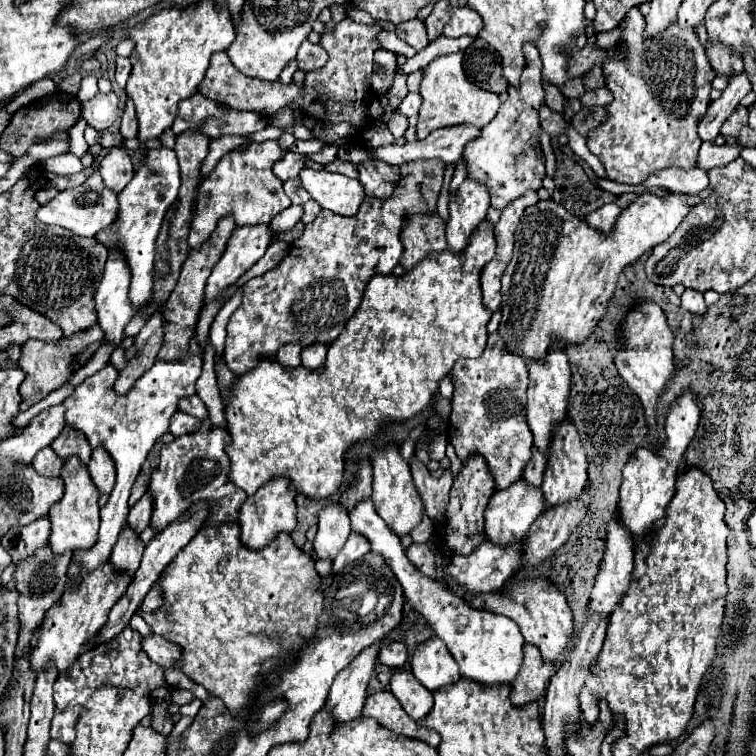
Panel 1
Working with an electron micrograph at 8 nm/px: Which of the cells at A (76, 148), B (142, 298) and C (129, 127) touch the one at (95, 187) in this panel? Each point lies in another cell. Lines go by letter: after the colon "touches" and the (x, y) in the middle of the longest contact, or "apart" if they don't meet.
A: apart
B: touches (113, 219)
C: apart

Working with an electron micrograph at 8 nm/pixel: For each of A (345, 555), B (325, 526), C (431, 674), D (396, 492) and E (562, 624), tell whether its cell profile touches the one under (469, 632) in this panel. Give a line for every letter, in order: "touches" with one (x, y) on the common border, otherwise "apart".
A: touches (364, 537)
B: touches (349, 521)
C: touches (451, 654)
D: touches (383, 519)
E: touches (498, 613)

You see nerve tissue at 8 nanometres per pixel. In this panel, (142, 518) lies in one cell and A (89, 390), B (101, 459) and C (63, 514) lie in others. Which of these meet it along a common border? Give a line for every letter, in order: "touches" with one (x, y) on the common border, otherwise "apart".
A: touches (127, 515)
B: apart
C: apart

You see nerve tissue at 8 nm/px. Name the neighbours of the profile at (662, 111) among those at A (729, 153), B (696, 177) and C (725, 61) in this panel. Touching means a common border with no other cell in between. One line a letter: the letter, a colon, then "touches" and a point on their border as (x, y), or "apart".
A: touches (697, 153)
B: touches (670, 167)
C: touches (709, 63)

